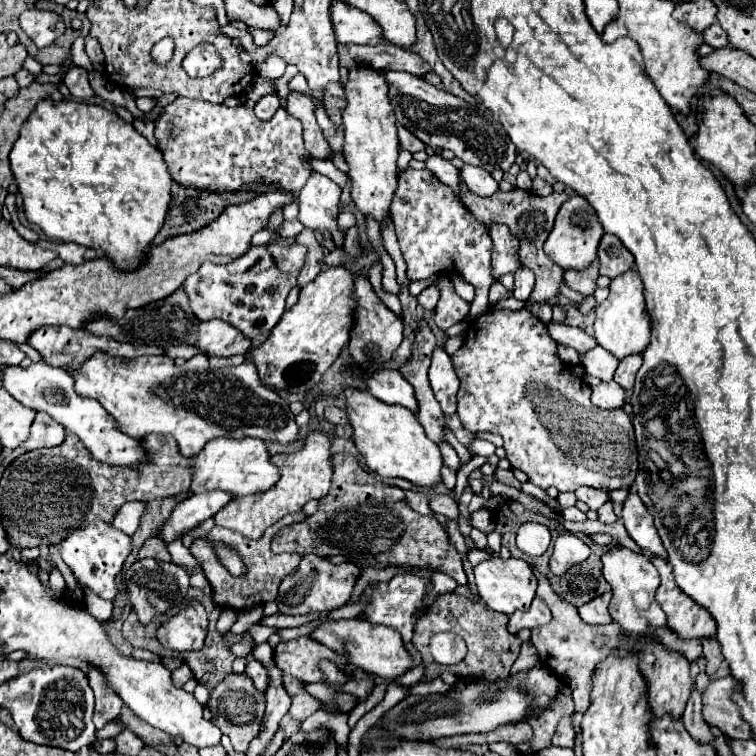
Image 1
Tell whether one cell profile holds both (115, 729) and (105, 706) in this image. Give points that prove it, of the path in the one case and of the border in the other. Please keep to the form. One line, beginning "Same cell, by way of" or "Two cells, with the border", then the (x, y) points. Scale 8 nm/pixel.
Two cells, with the border (97, 731), (102, 730), (102, 728), (104, 728), (109, 723), (118, 722)

